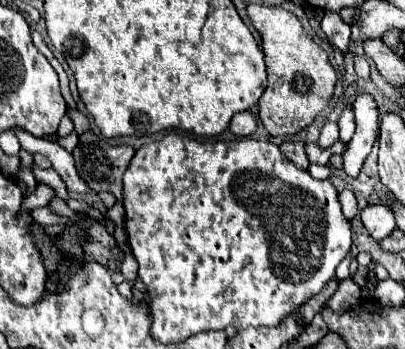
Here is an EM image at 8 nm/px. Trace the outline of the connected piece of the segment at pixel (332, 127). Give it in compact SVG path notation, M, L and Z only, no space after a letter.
M327 122L325 126L323 126L323 130L321 130L321 136L319 136L319 146L321 148L331 148L335 142L337 142L337 138L339 138L339 128L337 128L337 124L335 122Z

